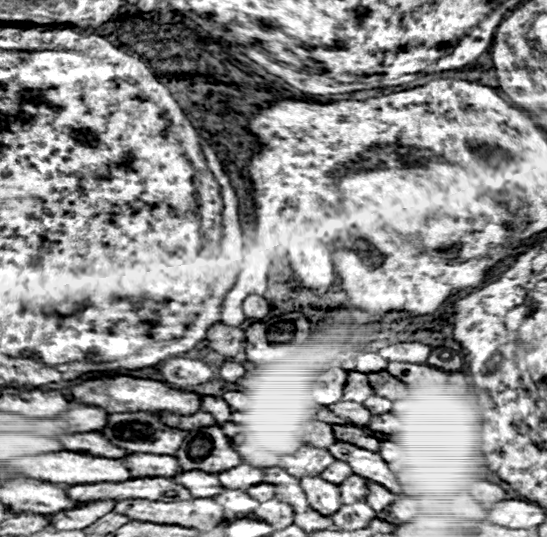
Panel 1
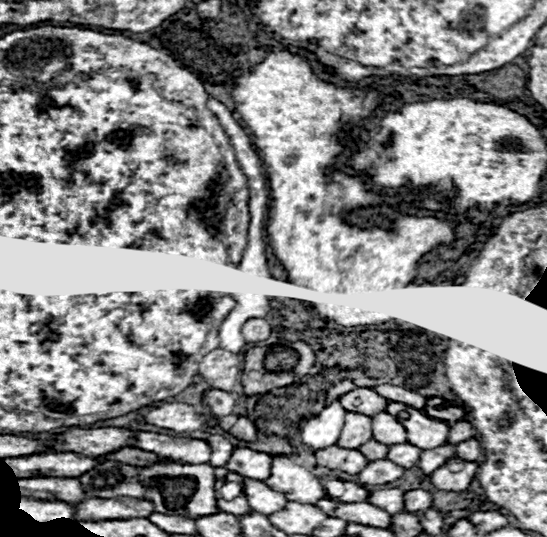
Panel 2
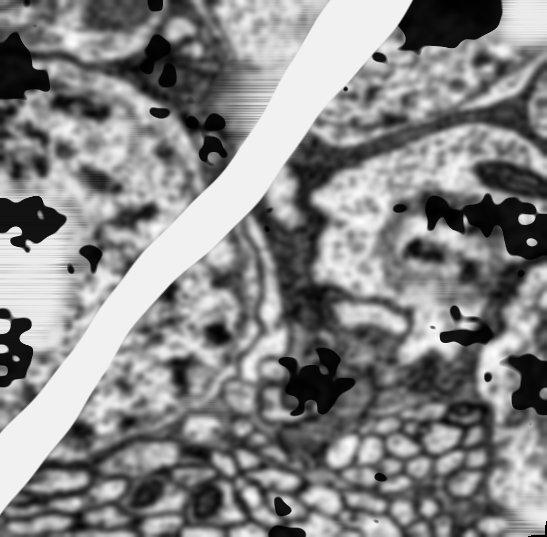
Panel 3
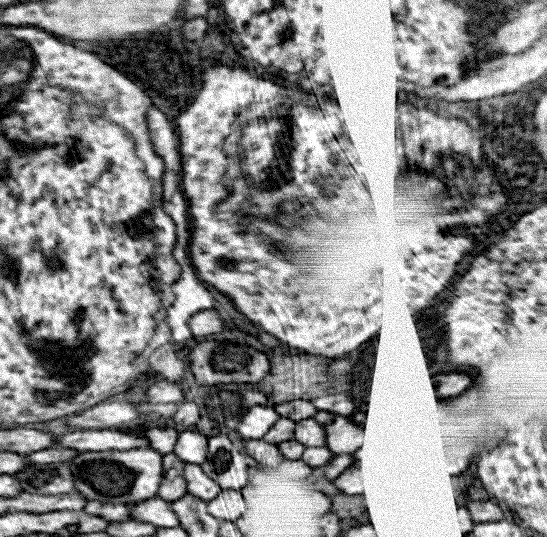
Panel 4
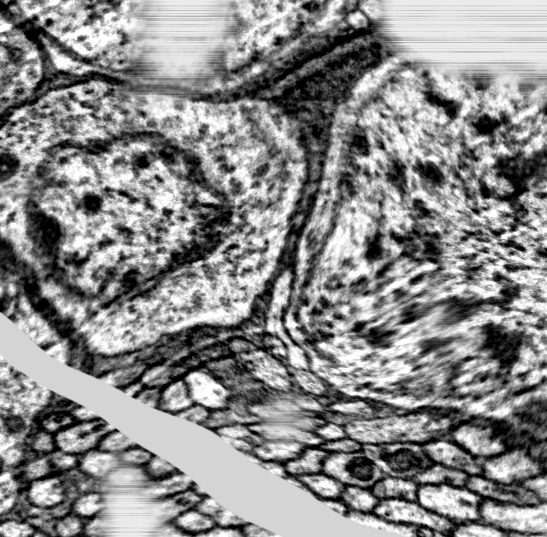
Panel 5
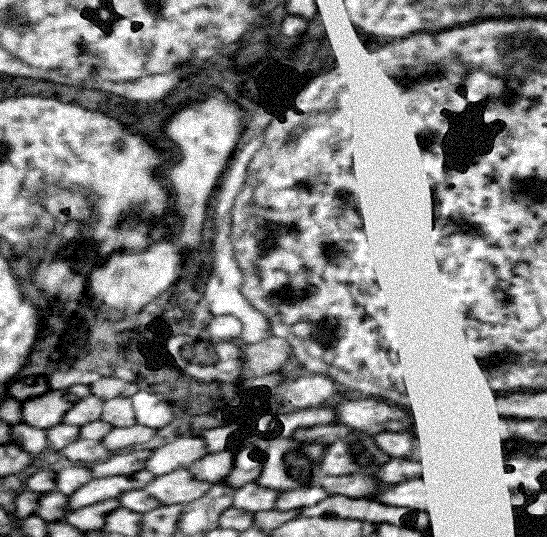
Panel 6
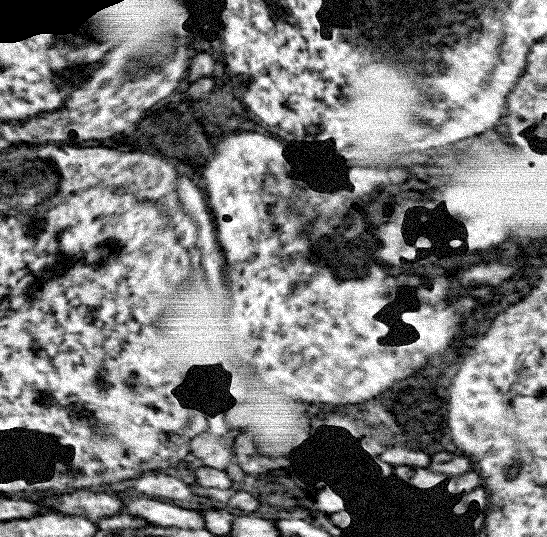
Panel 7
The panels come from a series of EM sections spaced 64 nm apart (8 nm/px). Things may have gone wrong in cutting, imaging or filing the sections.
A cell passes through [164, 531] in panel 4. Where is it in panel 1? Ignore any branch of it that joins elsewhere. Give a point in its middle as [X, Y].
[265, 492]

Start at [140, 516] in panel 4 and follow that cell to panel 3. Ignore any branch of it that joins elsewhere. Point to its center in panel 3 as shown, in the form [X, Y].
[251, 535]

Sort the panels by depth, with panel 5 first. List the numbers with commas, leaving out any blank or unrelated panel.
5, 1, 3, 6, 2, 7, 4

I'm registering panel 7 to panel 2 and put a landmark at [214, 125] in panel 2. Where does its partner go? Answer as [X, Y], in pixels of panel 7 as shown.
[187, 219]

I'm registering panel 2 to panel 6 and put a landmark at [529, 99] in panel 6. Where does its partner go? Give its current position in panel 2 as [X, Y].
[25, 103]

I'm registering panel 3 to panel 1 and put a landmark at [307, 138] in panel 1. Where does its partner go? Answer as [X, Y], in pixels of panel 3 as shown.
[343, 200]

